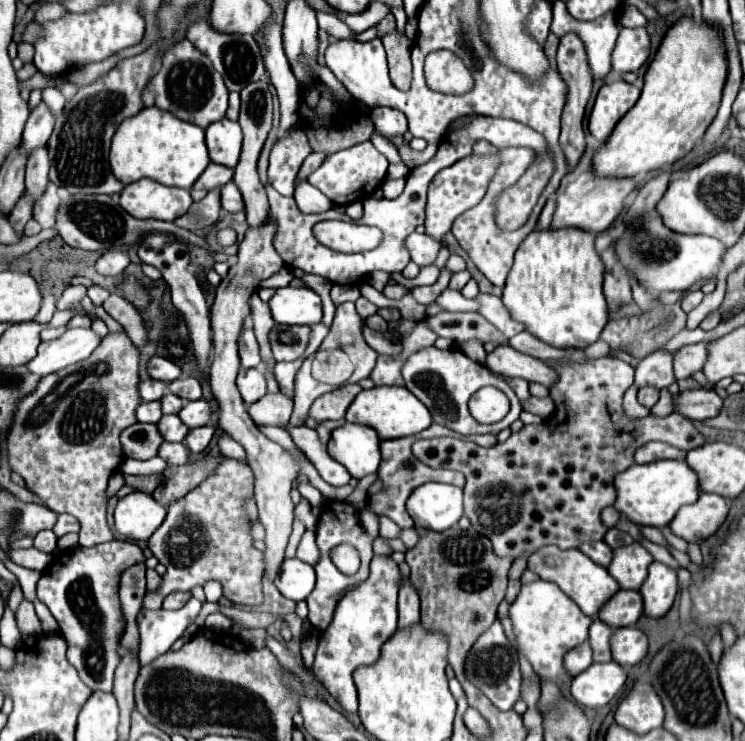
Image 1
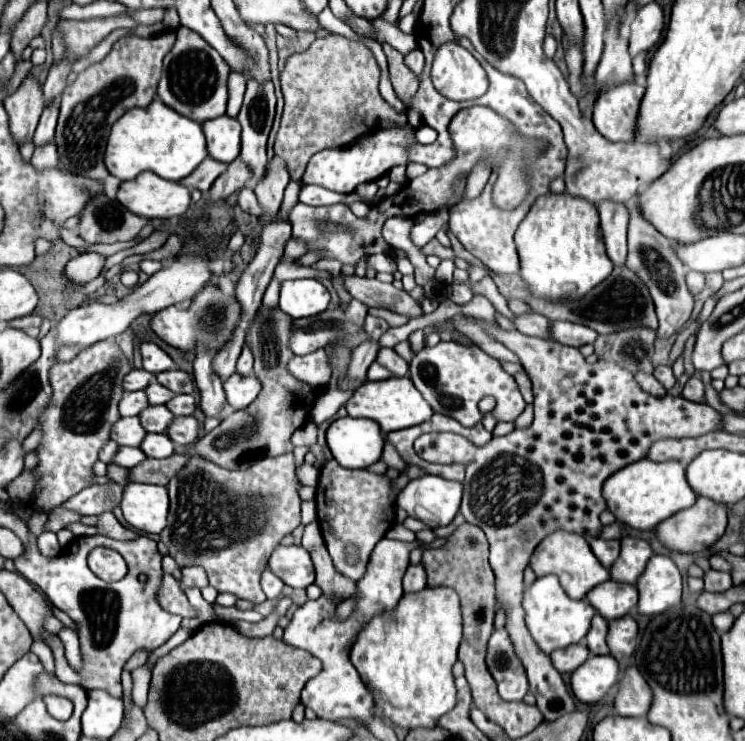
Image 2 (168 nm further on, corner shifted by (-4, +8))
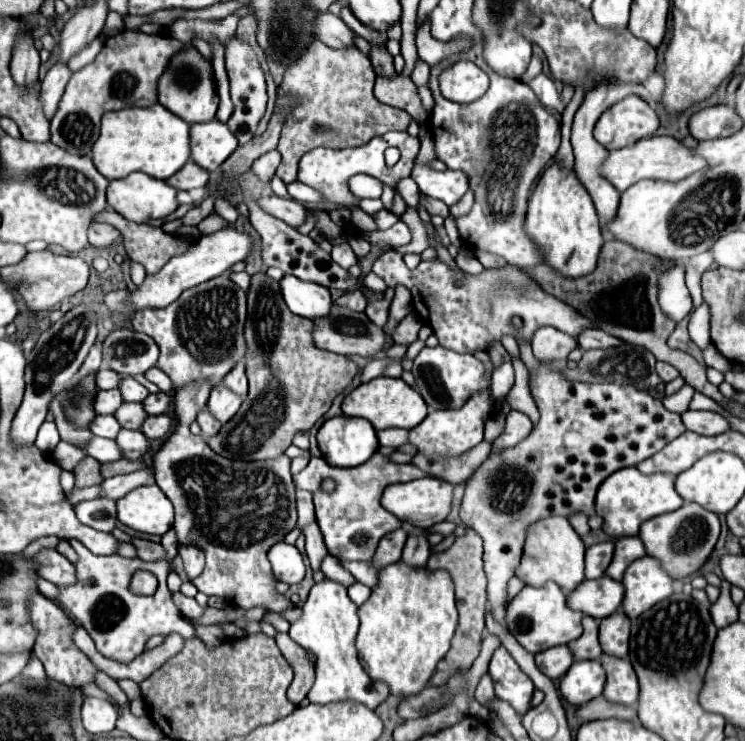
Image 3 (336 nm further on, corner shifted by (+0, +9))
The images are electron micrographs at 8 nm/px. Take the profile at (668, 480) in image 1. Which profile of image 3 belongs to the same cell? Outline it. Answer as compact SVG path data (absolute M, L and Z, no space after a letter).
M625 467L615 471L611 477L603 481L595 499L595 513L603 519L603 531L611 537L629 537L637 535L643 521L675 511L683 505L683 499L673 487L675 477L667 473L643 475L635 467Z

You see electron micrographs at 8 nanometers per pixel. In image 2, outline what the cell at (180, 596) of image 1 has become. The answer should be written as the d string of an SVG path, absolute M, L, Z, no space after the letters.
M191 566L191 568L181 568L181 578L179 578L179 586L181 590L189 590L189 588L205 588L207 582L207 574L205 570L201 570L199 566Z

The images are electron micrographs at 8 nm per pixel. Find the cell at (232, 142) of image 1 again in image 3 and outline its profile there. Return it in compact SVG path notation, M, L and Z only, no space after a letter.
M217 119L191 125L191 161L207 171L219 165L237 149L237 139L229 127Z

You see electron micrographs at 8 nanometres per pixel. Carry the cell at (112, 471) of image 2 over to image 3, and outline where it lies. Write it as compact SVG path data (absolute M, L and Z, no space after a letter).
M85 457L83 461L79 461L79 465L73 469L75 487L83 489L83 487L99 485L103 481L99 469L101 469L101 463L97 459L93 459L93 457Z

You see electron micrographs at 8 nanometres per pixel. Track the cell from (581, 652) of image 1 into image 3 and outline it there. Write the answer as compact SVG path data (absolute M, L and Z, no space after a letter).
M559 645L559 647L551 647L551 649L535 655L535 663L537 663L539 671L543 675L547 675L549 679L561 679L567 673L567 669L571 667L573 655L567 645Z

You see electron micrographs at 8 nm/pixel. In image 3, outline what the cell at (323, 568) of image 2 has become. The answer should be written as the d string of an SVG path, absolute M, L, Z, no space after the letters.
M331 579L315 583L303 605L303 617L289 629L289 637L297 645L315 653L317 679L307 695L311 703L323 705L331 701L343 701L347 697L367 705L369 709L375 709L389 697L387 685L383 685L383 681L371 681L371 677L365 673L365 669L357 659L357 649L355 649L357 629L359 629L357 605L349 601L347 589Z

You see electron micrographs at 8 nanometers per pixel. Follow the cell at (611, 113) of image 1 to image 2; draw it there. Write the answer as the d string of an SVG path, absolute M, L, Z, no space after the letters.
M621 82L605 88L593 108L593 124L607 140L635 140L635 118L645 88L637 82Z

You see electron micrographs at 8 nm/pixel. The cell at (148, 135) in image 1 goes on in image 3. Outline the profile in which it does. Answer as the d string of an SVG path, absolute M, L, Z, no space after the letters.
M163 105L129 107L103 115L99 139L93 145L93 165L111 179L123 179L131 171L141 171L155 179L169 179L189 161L189 123L169 113Z

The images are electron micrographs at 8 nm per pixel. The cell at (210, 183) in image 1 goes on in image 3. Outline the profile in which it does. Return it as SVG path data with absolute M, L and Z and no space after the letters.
M189 161L183 169L179 169L179 173L171 175L167 179L167 185L179 189L179 191L189 191L195 187L205 187L207 185L207 171L201 169L199 165L195 165L193 161Z

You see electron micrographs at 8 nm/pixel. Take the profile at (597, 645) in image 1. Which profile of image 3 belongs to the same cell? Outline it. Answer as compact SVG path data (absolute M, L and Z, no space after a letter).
M583 617L583 635L567 645L575 661L599 659L603 655L601 645L597 641L597 631L599 631L599 623L593 617Z

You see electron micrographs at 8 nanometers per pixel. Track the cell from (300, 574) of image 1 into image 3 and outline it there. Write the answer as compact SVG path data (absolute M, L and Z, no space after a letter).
M285 541L275 543L269 549L267 557L269 557L269 563L273 567L273 573L275 573L277 581L283 581L287 585L303 581L305 563L303 563L303 557L301 557L301 553L295 545L289 545Z

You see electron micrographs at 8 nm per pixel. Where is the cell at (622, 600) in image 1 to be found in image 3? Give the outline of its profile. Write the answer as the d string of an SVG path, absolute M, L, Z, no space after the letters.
M603 575L593 581L583 581L579 589L567 595L567 603L571 605L571 609L579 609L583 615L603 619L619 609L623 593L625 589L619 581Z

